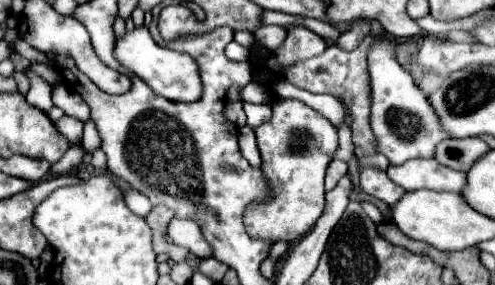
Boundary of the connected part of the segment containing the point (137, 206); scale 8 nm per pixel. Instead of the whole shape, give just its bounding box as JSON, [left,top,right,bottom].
[123,190,151,216]

